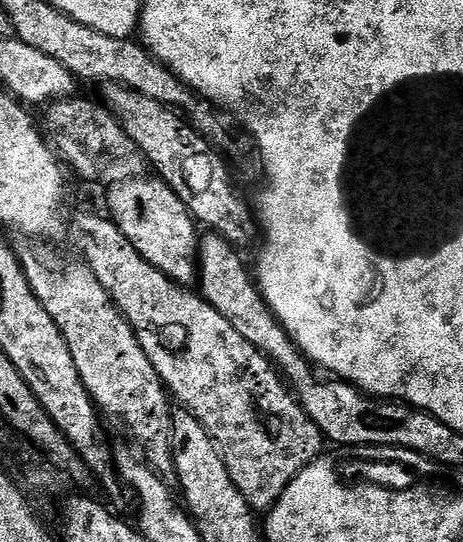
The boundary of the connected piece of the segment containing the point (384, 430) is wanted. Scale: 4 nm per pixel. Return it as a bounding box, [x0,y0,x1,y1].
[196,231,443,458]

